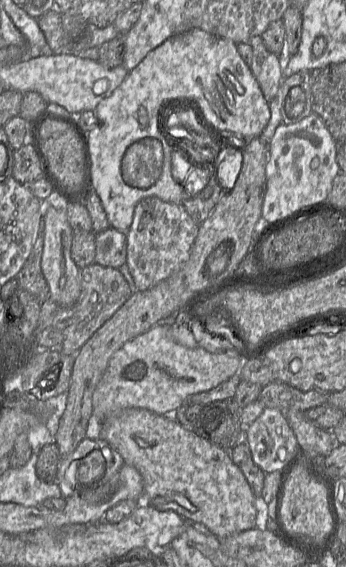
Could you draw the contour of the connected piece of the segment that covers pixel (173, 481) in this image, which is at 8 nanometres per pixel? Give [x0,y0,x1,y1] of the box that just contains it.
[100,408,257,539]

